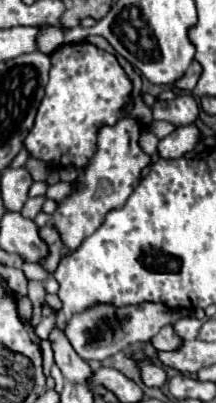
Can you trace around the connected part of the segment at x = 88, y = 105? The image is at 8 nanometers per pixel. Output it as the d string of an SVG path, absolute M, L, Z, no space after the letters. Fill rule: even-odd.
M89 42L63 44L51 54L49 84L45 98L39 106L35 126L25 138L25 148L35 158L47 158L47 162L61 166L87 166L95 152L97 130L105 124L115 124L121 118L121 108L129 102L131 80L119 66L117 58ZM43 146L49 146L47 156L41 154Z

